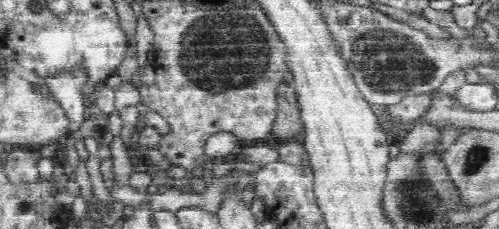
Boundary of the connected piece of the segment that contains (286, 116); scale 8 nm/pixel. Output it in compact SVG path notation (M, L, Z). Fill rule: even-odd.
M284 82L279 84L275 98L277 115L272 135L267 142L276 142L277 139L293 139L295 135L303 135L302 117L293 84Z

